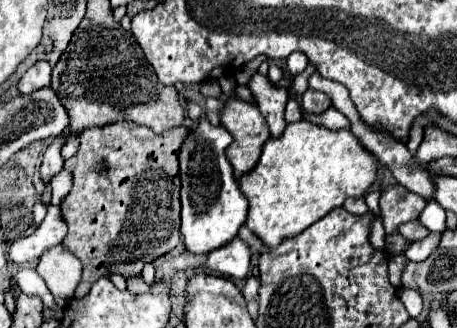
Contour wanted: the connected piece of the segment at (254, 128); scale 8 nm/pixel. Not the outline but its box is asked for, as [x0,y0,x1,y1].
[218,76,270,177]

